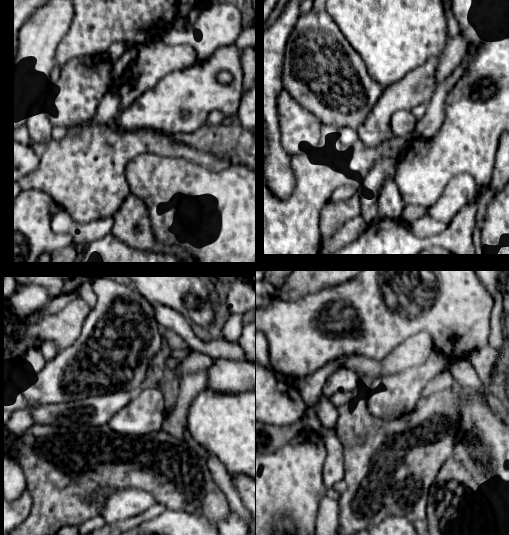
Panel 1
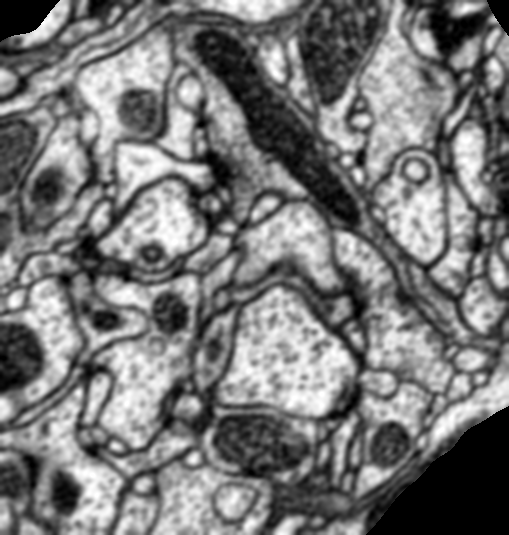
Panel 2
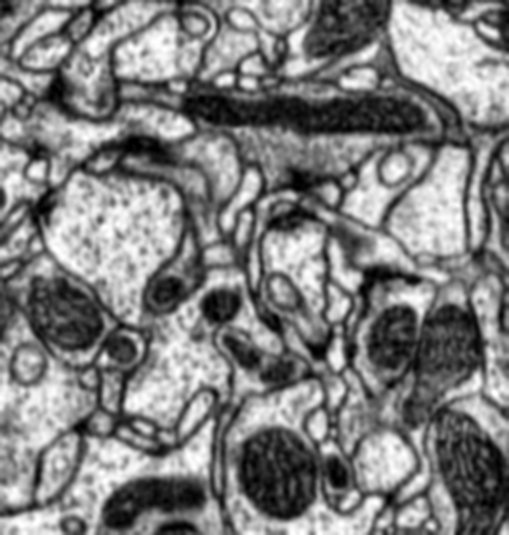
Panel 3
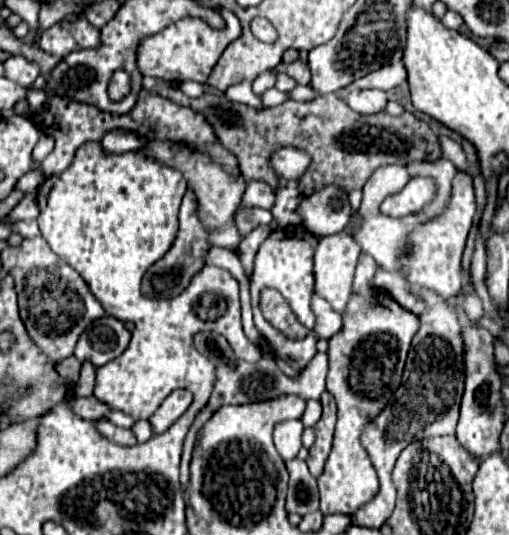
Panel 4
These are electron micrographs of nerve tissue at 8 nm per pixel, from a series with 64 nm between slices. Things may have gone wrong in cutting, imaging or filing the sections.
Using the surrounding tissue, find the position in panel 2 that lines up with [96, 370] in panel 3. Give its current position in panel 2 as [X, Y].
[188, 449]

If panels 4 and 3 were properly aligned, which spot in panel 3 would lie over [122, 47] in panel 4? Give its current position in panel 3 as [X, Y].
[101, 58]

